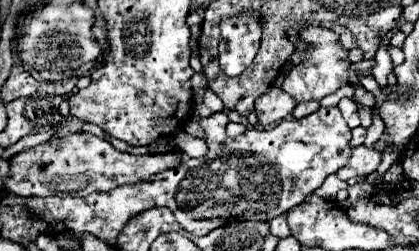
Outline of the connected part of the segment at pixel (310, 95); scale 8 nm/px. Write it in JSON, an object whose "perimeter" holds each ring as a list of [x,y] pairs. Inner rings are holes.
{"perimeter":[[[312,25],[304,31],[300,31],[300,37],[312,45],[312,49],[308,51],[306,59],[296,67],[296,71],[290,71],[288,79],[284,79],[282,89],[296,99],[296,103],[304,103],[304,101],[320,101],[322,97],[338,91],[340,87],[344,87],[348,83],[348,53],[338,45],[338,37],[336,33],[332,33],[330,29]]]}

